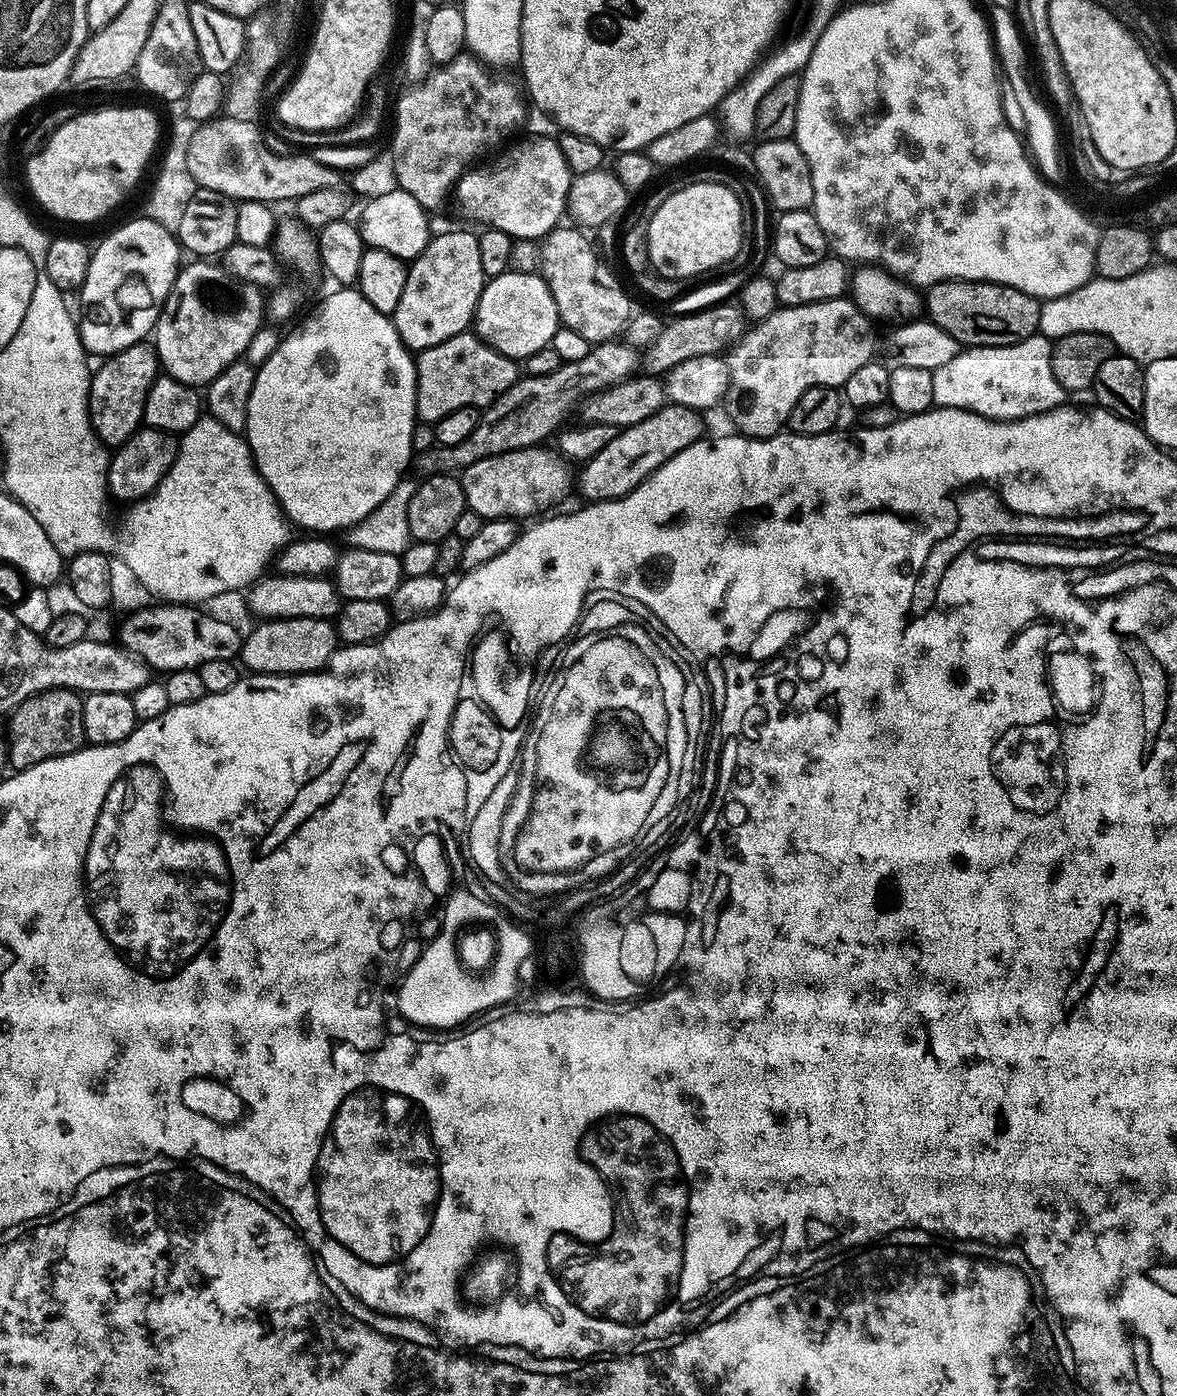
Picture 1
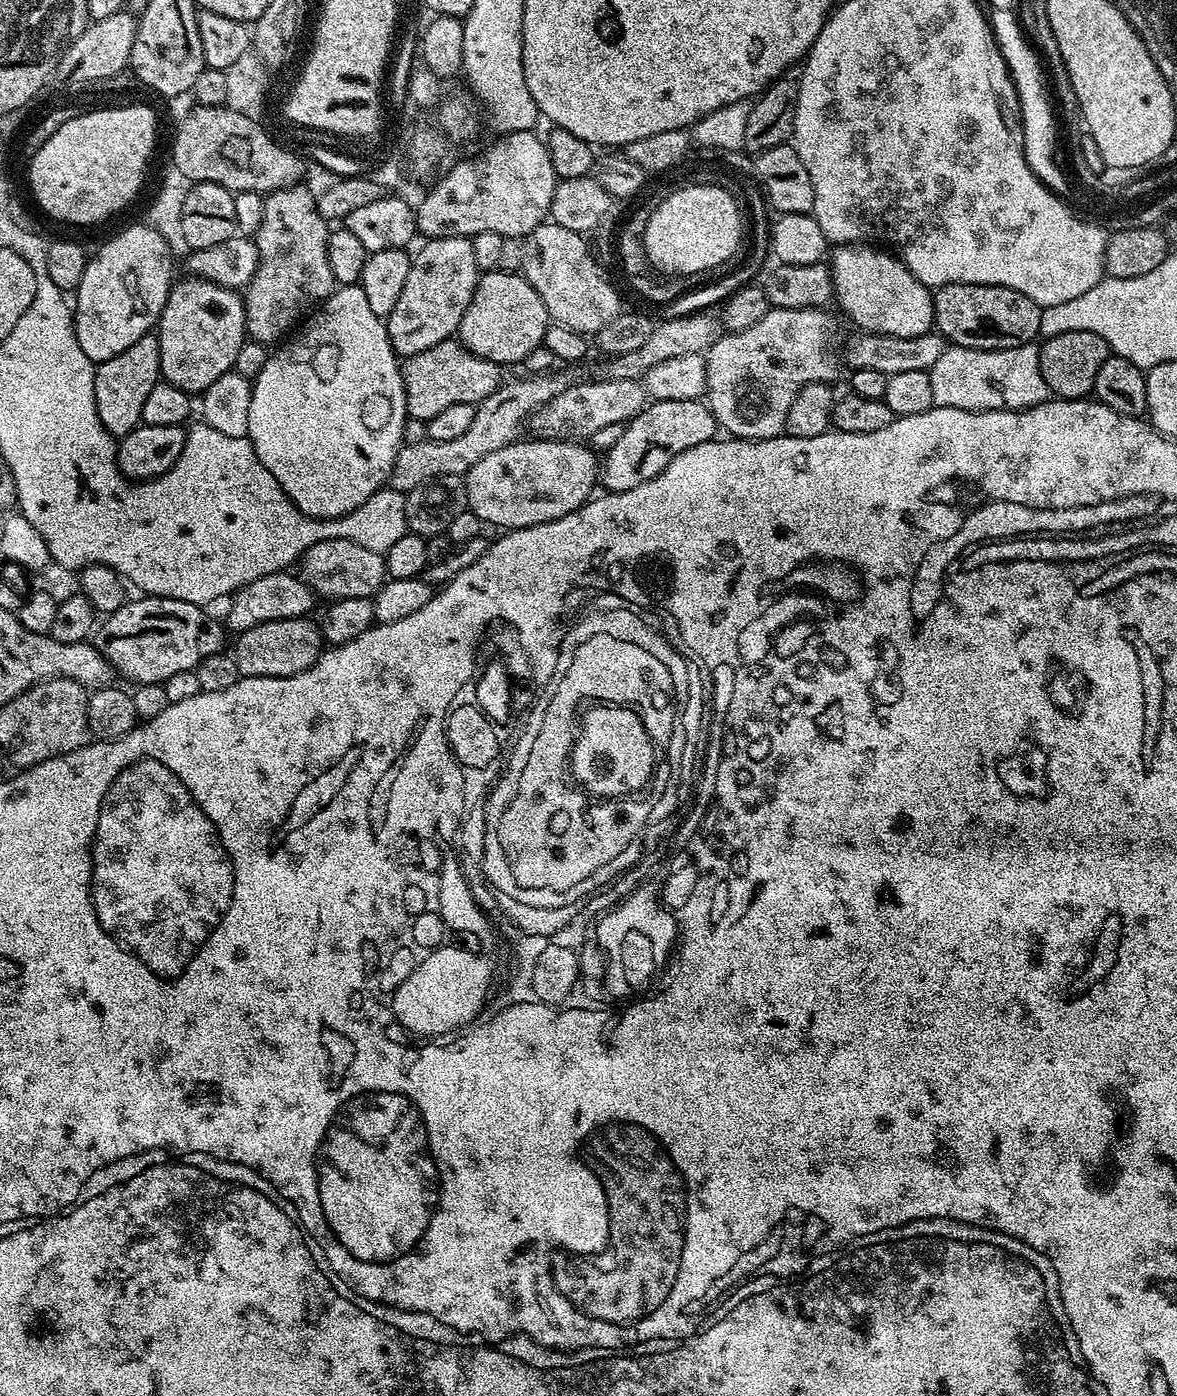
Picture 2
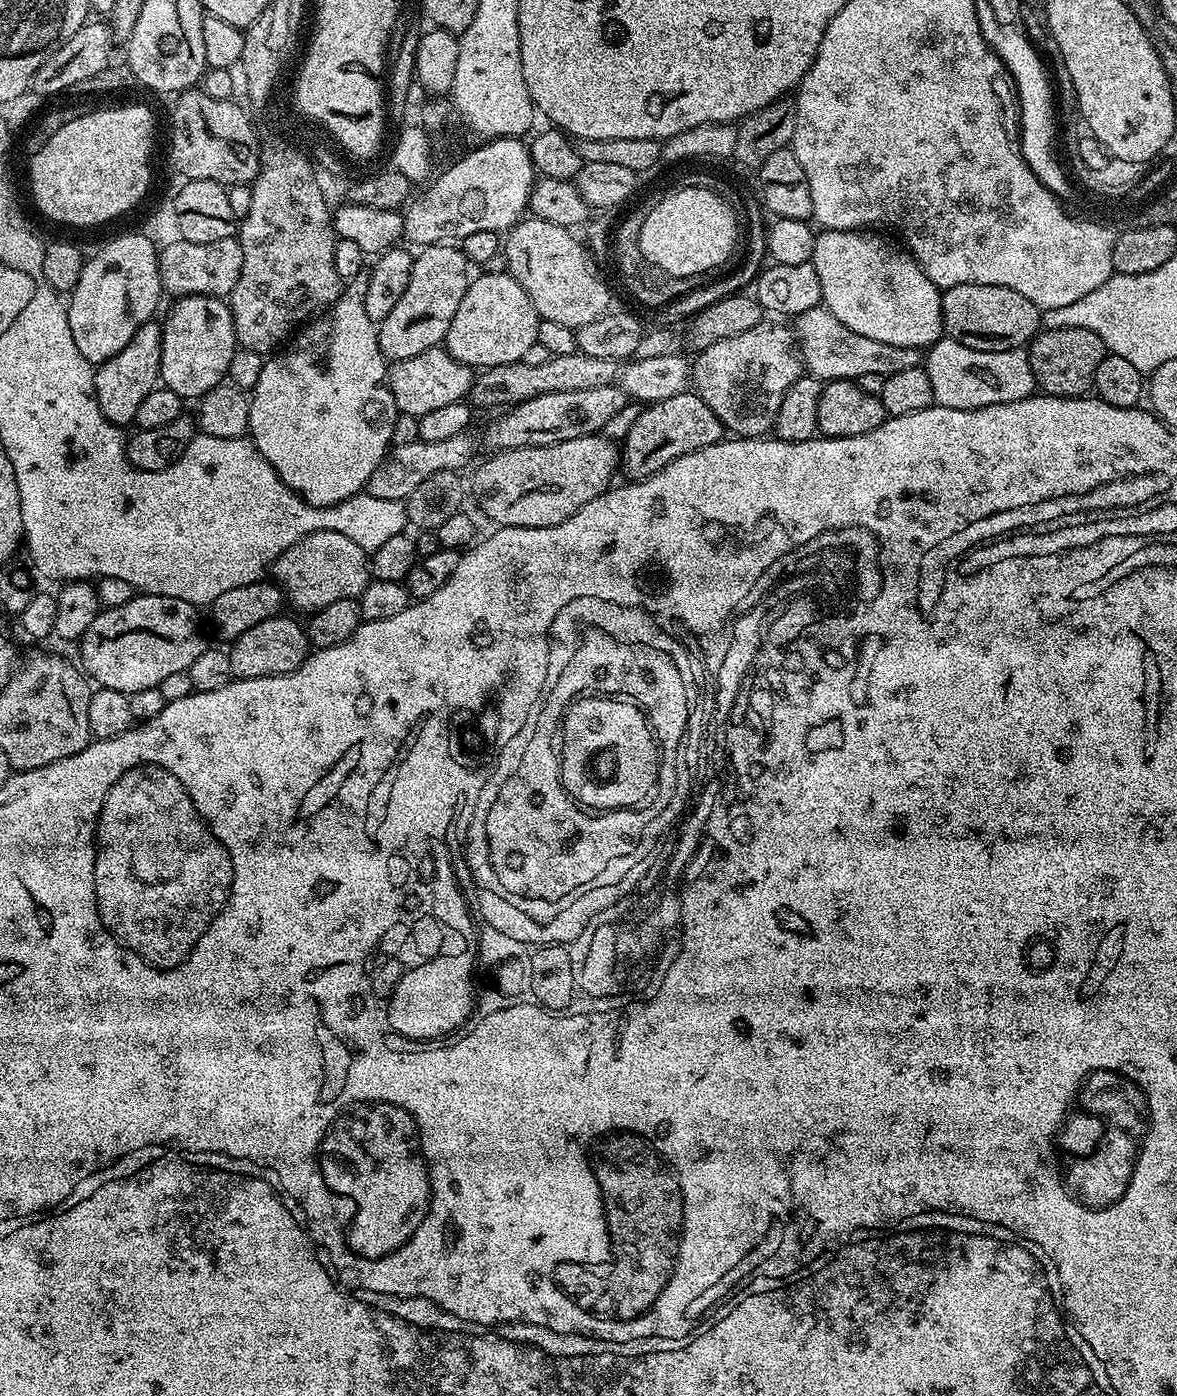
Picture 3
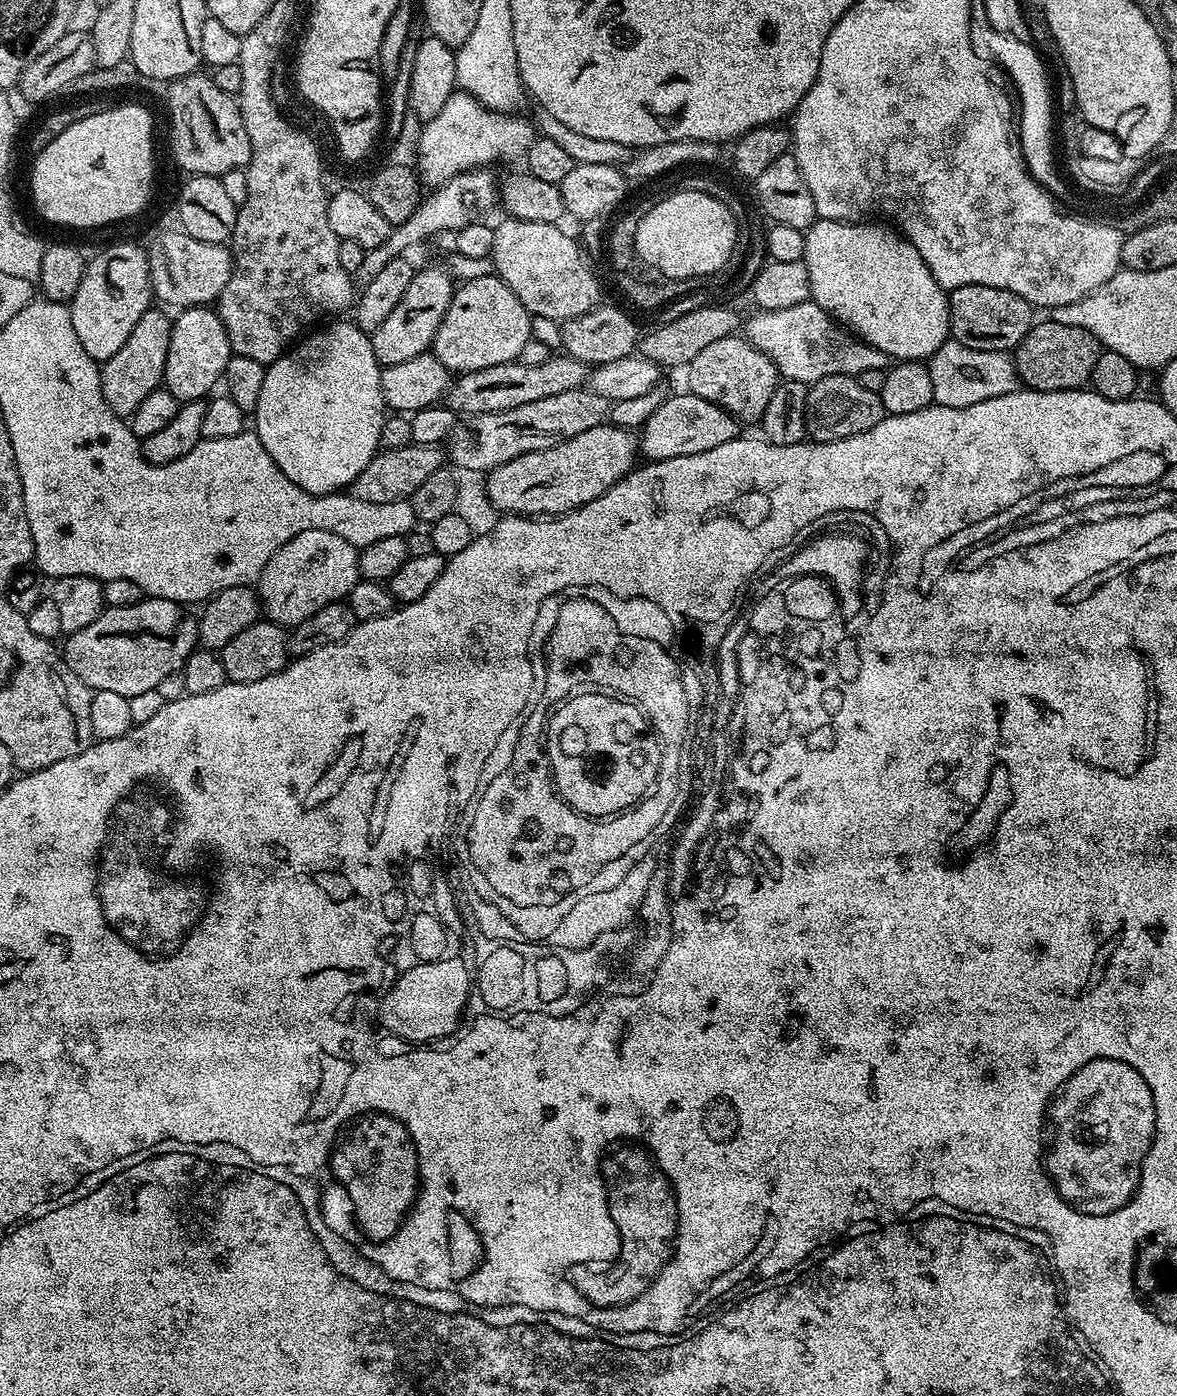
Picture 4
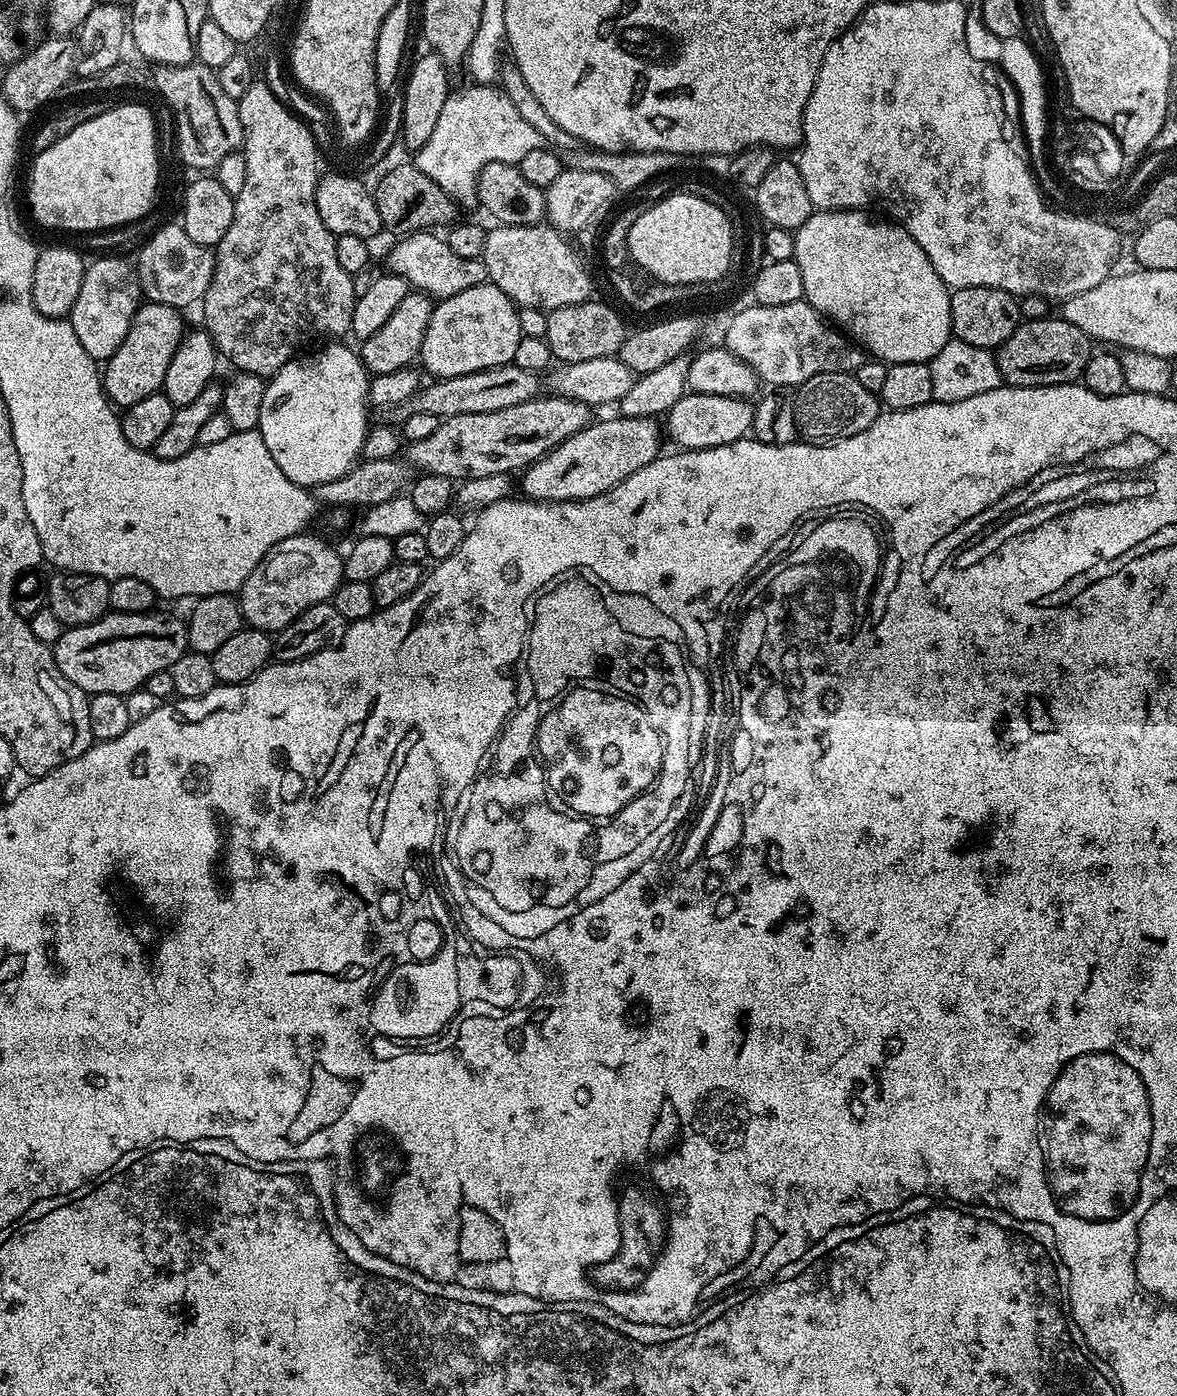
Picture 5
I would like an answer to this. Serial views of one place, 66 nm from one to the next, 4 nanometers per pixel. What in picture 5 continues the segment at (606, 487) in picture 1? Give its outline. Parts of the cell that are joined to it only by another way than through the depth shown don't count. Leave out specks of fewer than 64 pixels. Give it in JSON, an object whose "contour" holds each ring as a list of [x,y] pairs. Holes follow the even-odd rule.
{"contour":[[[689,391],[666,413],[666,436],[676,443],[677,449],[693,452],[706,450],[714,446],[726,446],[730,442],[745,439],[752,431],[751,399],[742,397],[719,396],[718,394],[702,394]]]}

